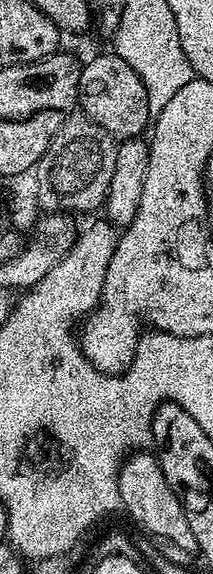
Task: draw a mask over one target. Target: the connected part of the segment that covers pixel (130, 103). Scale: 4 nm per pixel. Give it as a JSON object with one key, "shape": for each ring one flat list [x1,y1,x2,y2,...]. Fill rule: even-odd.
{"shape":[[108,50,105,56,94,57,88,65,85,63,81,67,78,108,83,115,120,140,139,137,143,133,140,131,144,127,147,129,150,124,146,86,142,86,142,78,134,74,130,62,126,62,112,50]]}

